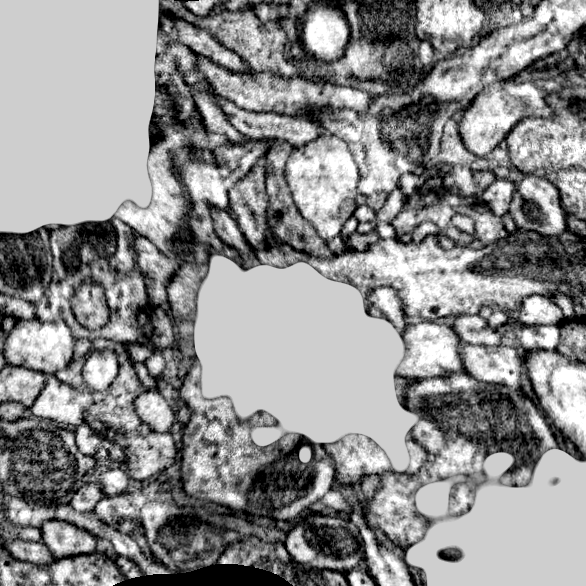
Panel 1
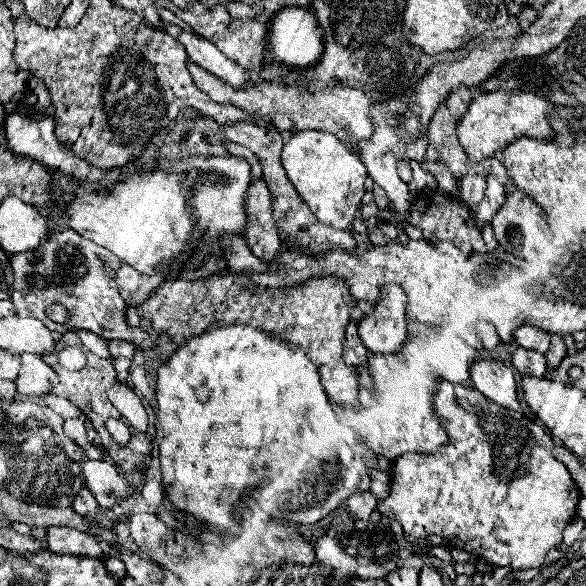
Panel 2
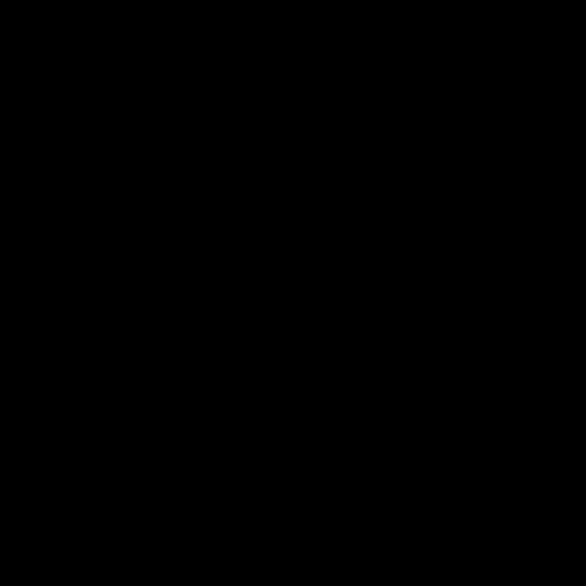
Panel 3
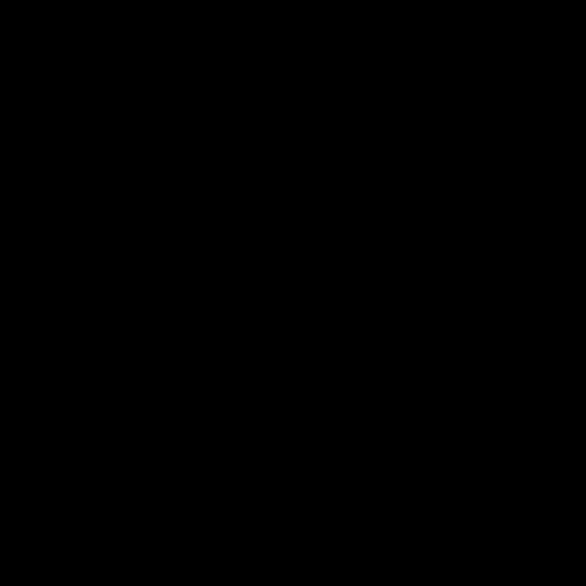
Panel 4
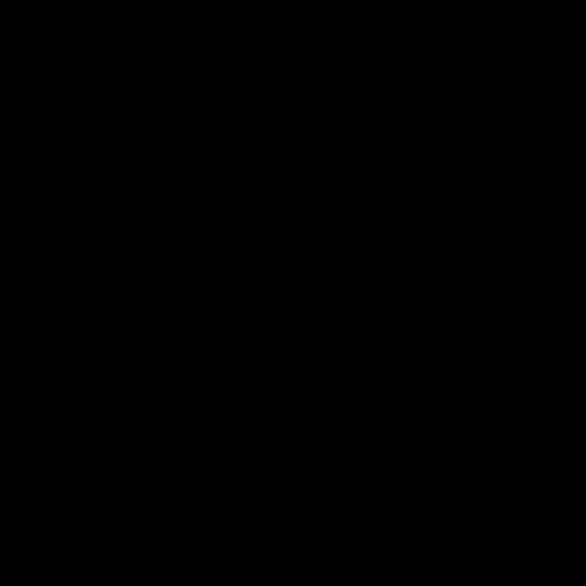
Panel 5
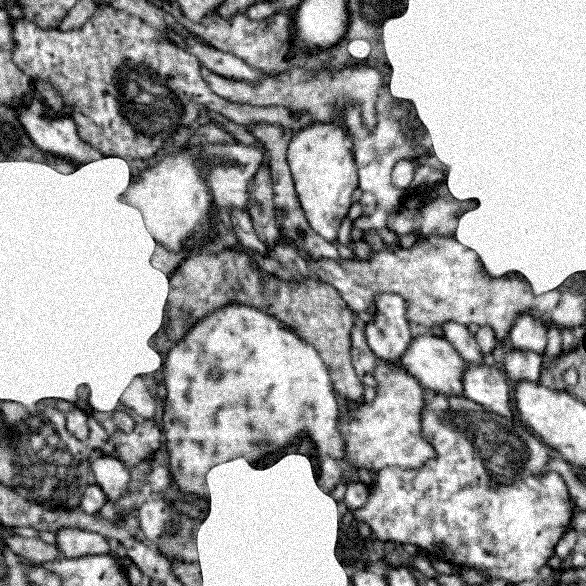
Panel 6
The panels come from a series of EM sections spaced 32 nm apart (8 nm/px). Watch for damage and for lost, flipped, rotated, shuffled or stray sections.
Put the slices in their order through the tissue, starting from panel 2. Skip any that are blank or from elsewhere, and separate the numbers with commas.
2, 6, 1

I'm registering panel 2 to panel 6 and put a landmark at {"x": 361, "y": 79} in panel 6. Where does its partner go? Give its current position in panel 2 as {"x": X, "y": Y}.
{"x": 341, "y": 96}

